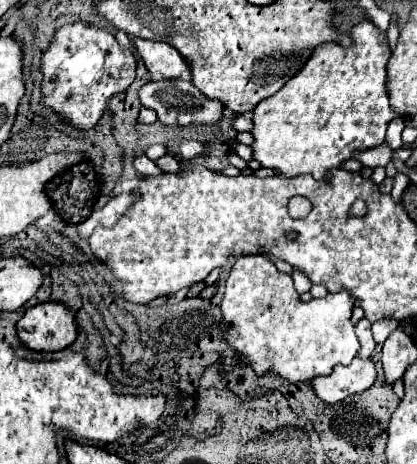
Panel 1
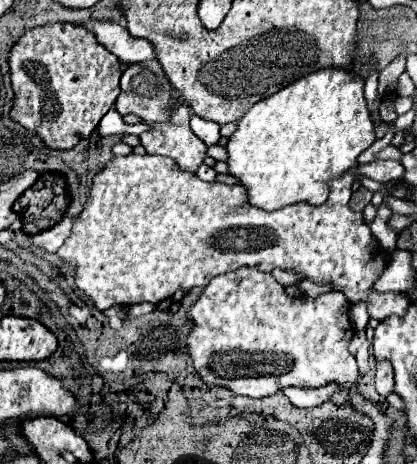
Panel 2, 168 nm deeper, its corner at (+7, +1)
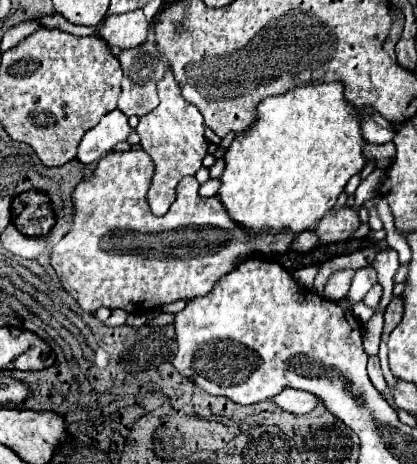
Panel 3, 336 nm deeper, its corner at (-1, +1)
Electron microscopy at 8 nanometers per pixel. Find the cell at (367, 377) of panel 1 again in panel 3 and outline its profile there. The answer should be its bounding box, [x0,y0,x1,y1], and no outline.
[274,388,320,414]

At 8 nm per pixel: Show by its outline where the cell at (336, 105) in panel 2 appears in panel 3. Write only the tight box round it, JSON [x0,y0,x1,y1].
[218,82,366,232]

